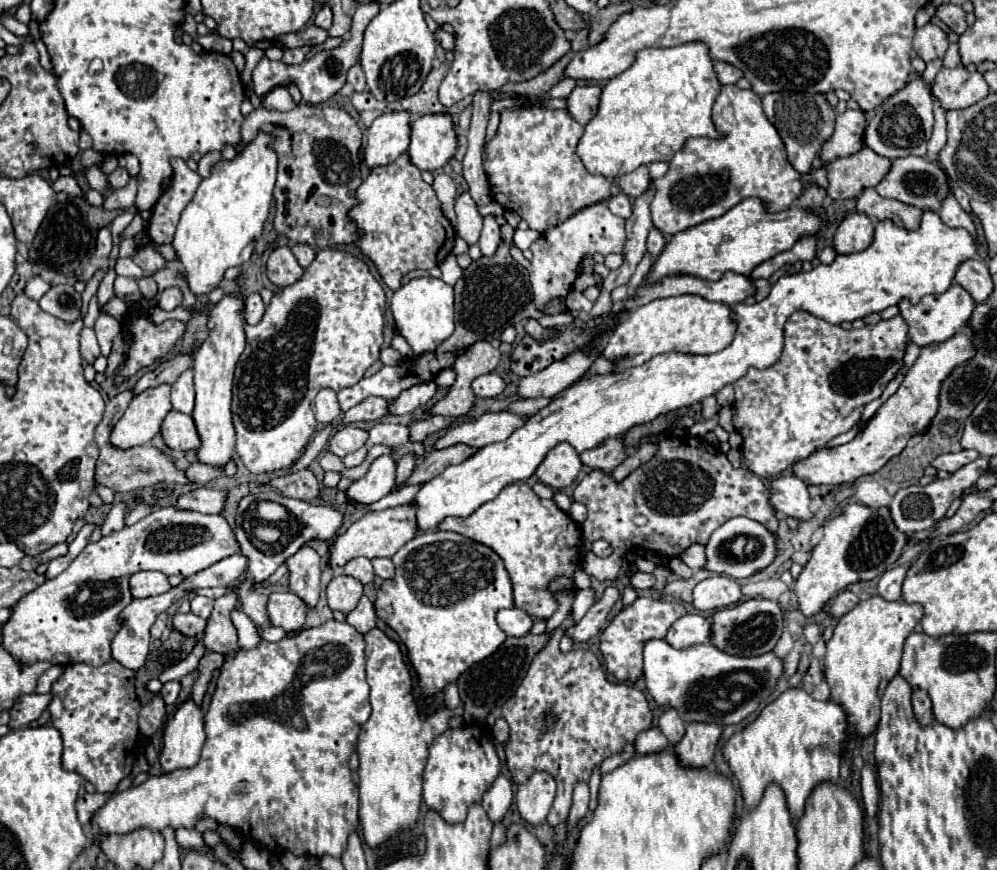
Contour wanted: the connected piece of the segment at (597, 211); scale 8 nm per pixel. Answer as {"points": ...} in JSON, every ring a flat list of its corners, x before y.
{"points":[[603,202,579,210,577,214,561,222,561,226,549,228,545,234,541,234,539,240,533,242,531,246,533,260,521,260,531,276,535,304,543,308,553,298,567,296,577,278,577,266,585,254,601,252,607,256,613,252,621,252,623,246,625,246,625,220,617,218]]}

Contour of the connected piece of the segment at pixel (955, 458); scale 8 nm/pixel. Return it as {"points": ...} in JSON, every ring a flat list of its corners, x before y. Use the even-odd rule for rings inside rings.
{"points":[[961,450,957,454,943,454,943,456,939,456,937,460,933,460,933,466,937,470,947,470,949,474,953,474,961,466,965,466,965,464,977,460,977,458,979,458,979,452,977,450]]}

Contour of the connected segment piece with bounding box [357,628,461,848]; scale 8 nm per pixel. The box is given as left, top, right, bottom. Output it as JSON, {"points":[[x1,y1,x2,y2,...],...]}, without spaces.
{"points":[[379,628,365,634,367,656,367,684,371,686,369,702,371,716,363,724,357,754,359,754,359,820,365,844,375,848,403,830,411,830,417,822,423,792,423,770,433,738,447,730,453,714,461,708,441,708,431,716,421,712,411,692,411,674,403,662,399,646,389,640]]}

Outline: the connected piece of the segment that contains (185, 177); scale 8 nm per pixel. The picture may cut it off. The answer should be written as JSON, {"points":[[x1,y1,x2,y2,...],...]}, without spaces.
{"points":[[171,158,171,164,173,164,171,186,155,202,153,218,149,224,149,236,155,244,171,244,179,216,183,208,191,202,197,186,203,180,197,172,187,168,185,160]]}

